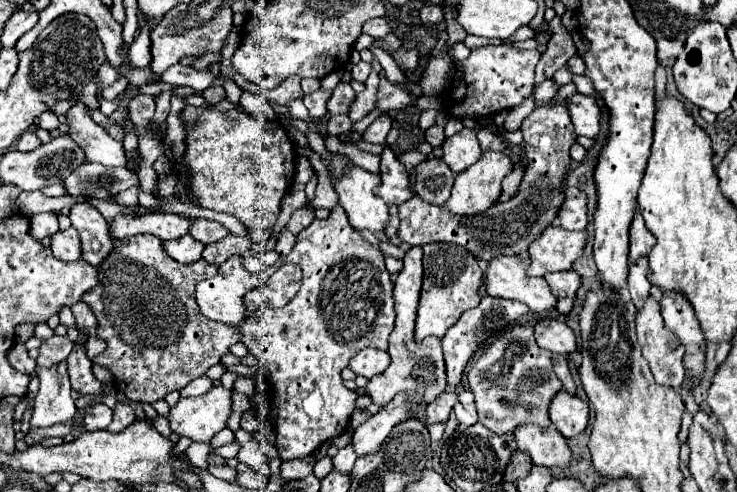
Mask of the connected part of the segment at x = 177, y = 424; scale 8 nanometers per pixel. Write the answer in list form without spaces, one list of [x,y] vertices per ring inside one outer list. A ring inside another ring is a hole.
[[[224,386],[196,398],[180,398],[170,410],[168,420],[172,432],[186,436],[192,442],[210,442],[216,432],[226,428],[232,412],[232,392]]]

